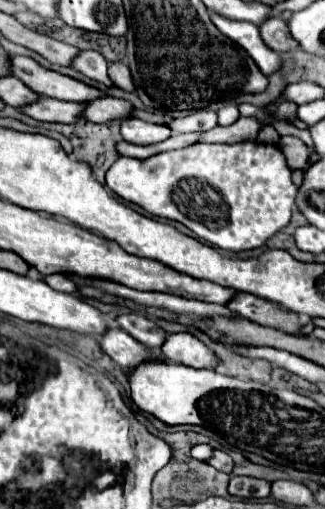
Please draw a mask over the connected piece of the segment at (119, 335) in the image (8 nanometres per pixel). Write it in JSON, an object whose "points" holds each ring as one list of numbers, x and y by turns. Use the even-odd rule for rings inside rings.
{"points":[[110,327,106,335,102,335,100,343,102,343,104,353,110,355,126,373,130,373,132,369,136,369,138,365,146,361,156,361,156,359,164,361,164,357,156,349,150,349,138,343,126,331,116,329,116,327]]}

